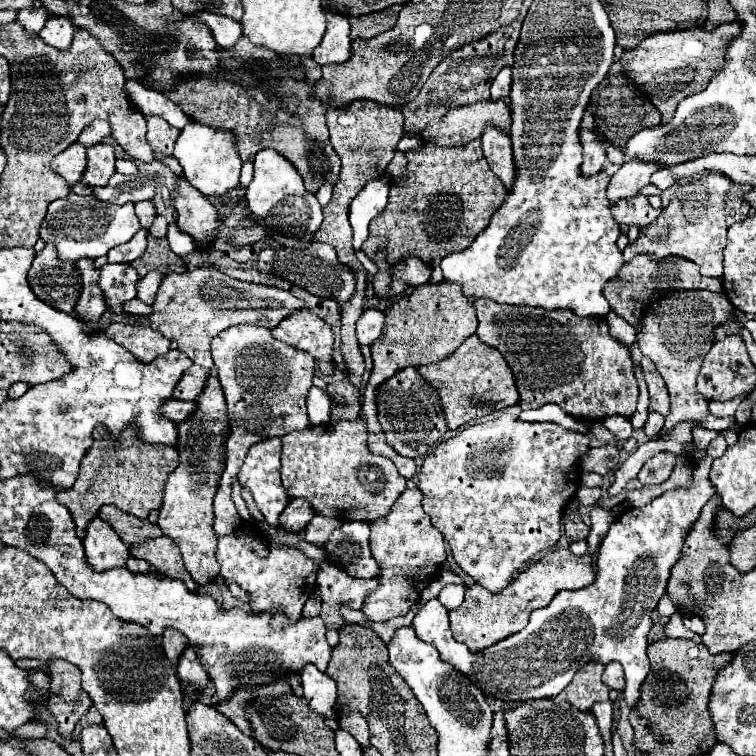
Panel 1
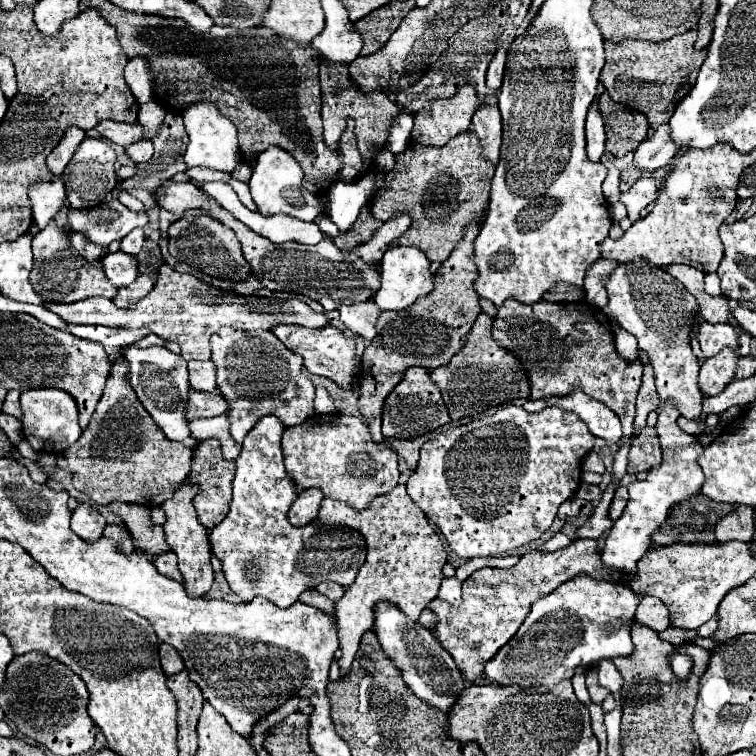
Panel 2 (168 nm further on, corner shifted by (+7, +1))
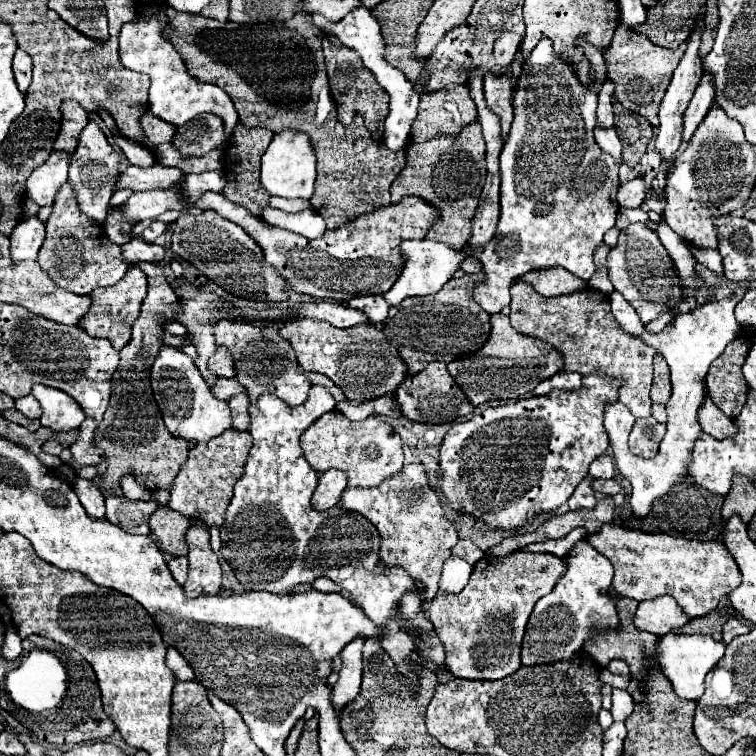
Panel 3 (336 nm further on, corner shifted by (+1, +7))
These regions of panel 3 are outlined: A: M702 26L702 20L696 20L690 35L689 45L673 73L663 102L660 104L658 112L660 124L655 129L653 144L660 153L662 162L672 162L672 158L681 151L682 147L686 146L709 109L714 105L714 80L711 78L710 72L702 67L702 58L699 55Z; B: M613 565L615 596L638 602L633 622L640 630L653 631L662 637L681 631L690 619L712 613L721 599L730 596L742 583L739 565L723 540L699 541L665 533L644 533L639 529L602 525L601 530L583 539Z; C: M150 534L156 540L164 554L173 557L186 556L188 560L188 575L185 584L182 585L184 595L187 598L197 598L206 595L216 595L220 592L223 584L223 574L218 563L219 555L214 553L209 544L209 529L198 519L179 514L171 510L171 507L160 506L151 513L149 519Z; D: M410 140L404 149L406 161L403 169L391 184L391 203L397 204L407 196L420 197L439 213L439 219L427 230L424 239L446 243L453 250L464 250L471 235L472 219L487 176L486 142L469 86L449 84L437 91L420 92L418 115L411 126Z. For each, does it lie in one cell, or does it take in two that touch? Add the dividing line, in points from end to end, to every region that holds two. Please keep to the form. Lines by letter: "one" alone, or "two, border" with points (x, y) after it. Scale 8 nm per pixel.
A: two, border (705, 69), (682, 113), (681, 147)
B: two, border (638, 602), (657, 596), (669, 595), (674, 598), (689, 619)
C: two, border (192, 518), (184, 535), (187, 548), (186, 555)
D: two, border (477, 120), (473, 120), (454, 135), (436, 134), (424, 141), (411, 141)

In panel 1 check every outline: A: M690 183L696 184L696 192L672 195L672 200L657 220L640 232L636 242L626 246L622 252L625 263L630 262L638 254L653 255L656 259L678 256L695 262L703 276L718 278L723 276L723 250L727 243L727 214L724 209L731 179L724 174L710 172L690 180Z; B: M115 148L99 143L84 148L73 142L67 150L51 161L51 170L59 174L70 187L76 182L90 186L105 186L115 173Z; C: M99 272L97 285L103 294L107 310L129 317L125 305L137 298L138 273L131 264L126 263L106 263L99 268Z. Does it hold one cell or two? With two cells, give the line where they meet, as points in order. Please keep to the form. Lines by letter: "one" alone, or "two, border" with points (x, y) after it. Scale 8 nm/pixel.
A: one
B: two, border (87, 148), (85, 150), (85, 170), (81, 181)
C: one

